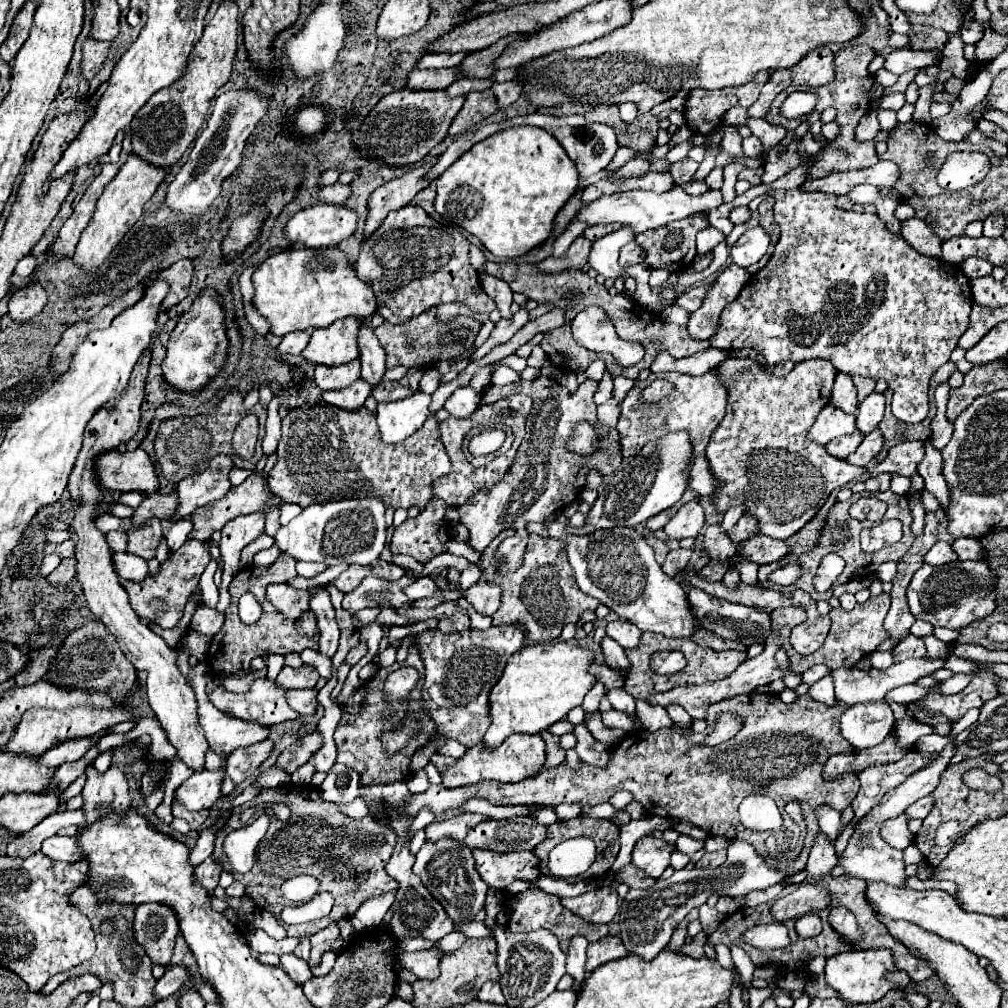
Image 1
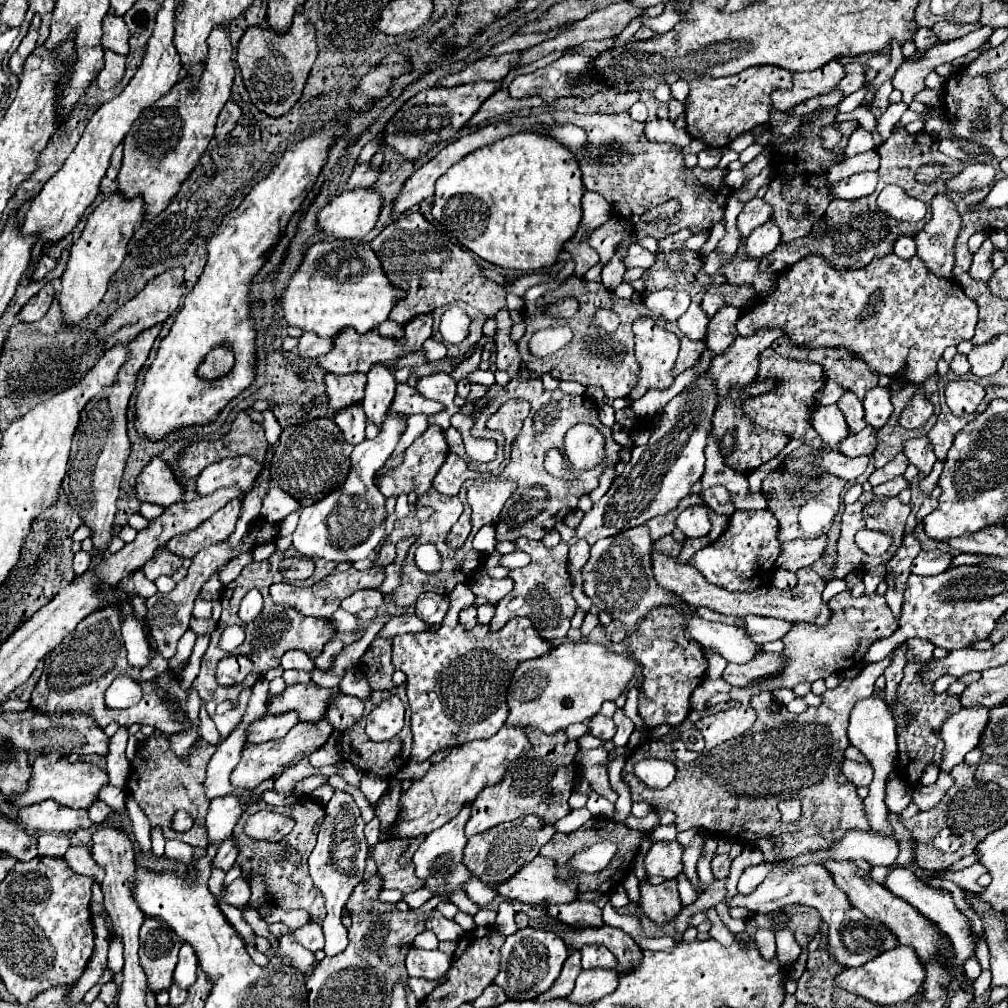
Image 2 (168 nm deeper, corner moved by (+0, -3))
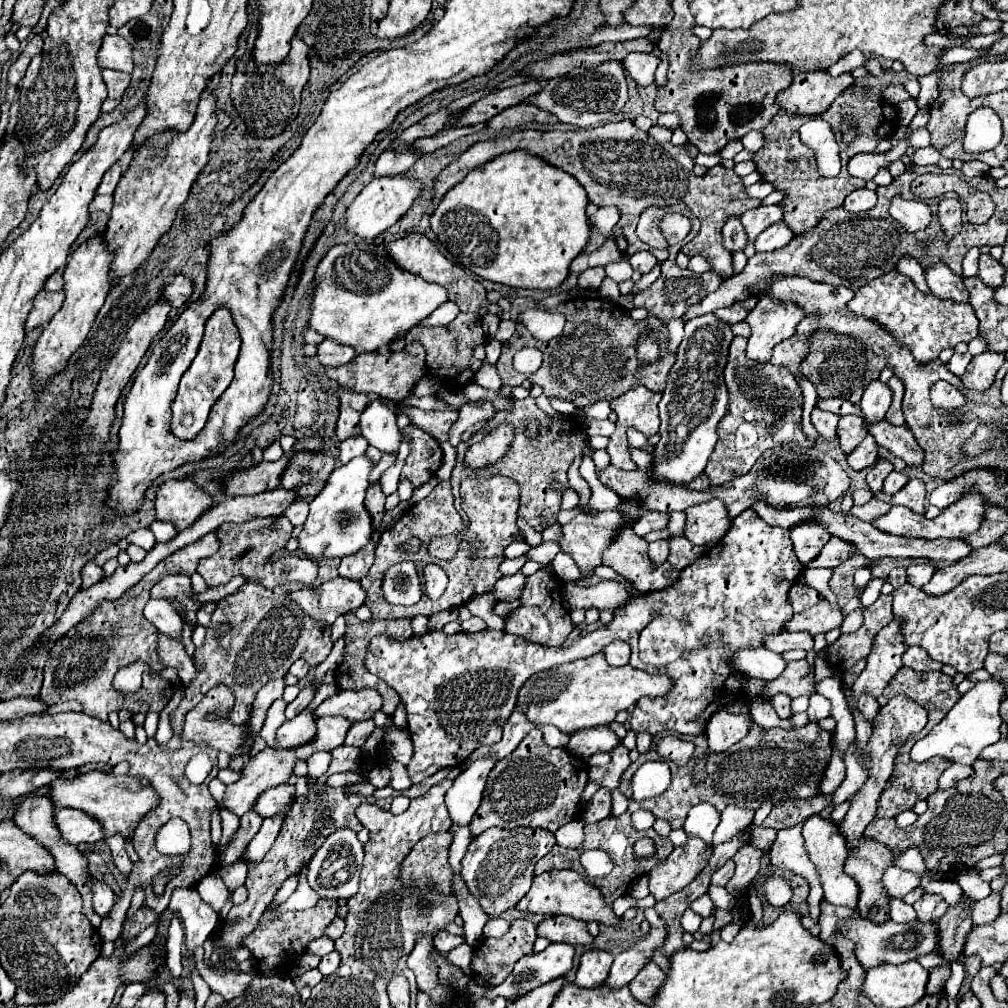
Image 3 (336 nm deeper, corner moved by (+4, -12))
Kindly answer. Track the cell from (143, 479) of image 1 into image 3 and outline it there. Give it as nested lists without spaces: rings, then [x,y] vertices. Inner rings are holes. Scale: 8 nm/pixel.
[[[168,480],[160,486],[156,496],[158,520],[170,522],[178,530],[192,526],[210,506],[214,506],[212,496],[192,480]]]

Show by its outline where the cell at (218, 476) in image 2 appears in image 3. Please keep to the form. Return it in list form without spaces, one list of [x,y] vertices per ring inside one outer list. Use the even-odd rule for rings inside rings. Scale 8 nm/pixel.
[[[282,456],[278,462],[260,462],[256,468],[242,470],[234,474],[226,482],[226,494],[228,496],[238,496],[238,494],[260,494],[266,490],[274,490],[280,486],[280,476],[282,470],[286,470],[288,456]]]

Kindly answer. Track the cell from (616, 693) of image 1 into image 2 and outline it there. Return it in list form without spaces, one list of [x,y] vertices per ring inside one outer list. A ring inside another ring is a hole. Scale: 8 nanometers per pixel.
[[[616,709],[616,713],[614,713],[614,723],[616,723],[616,735],[612,737],[614,745],[616,745],[616,747],[626,745],[626,743],[628,743],[628,737],[630,737],[632,731],[634,731],[632,719],[624,713],[624,709]]]

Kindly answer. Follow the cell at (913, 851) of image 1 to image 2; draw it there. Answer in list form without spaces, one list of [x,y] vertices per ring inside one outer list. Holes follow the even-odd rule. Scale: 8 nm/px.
[[[975,863],[974,865],[967,867],[964,870],[956,872],[943,870],[936,876],[950,880],[956,883],[958,886],[978,894],[984,890],[984,887],[977,883],[977,879],[985,873],[987,873],[987,869],[979,863]]]

